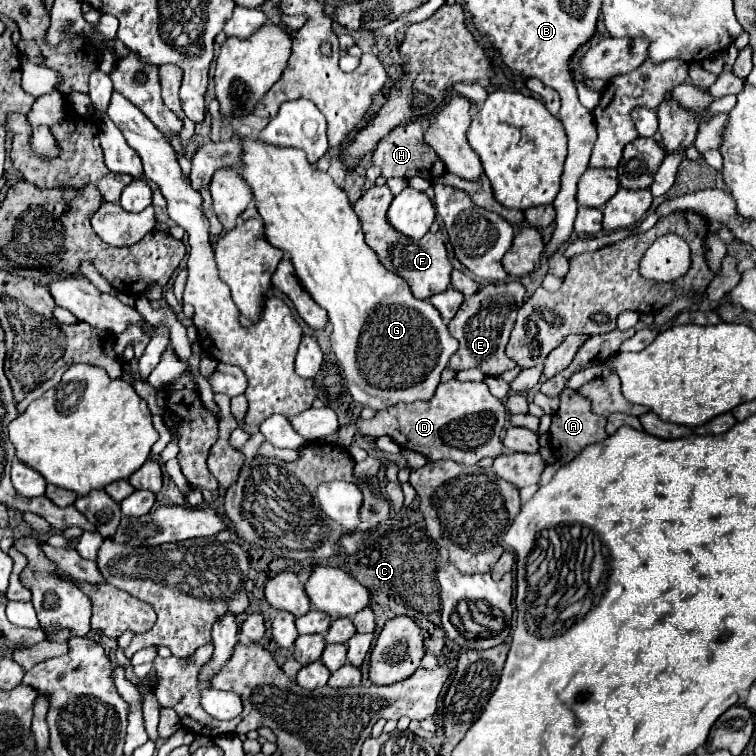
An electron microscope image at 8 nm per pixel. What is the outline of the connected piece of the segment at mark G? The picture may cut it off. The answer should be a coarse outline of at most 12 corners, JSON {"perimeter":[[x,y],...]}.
{"perimeter":[[240,138],[272,246],[326,308],[354,402],[430,400],[458,350],[346,192]]}

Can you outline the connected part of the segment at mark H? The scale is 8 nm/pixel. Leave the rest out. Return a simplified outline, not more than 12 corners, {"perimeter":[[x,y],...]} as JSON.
{"perimeter":[[426,118],[400,124],[372,160],[384,178],[446,172],[424,142]]}

